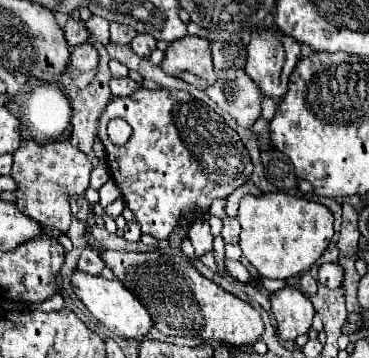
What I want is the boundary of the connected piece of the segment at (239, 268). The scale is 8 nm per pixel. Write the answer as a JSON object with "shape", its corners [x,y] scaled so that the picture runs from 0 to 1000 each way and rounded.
{"shape":[[[610,726],[610,737],[615,737],[615,754],[621,754],[631,771],[642,771],[648,782],[659,782],[659,788],[675,788],[675,782],[680,782],[675,754],[669,754],[653,732],[637,732],[637,726]]]}

